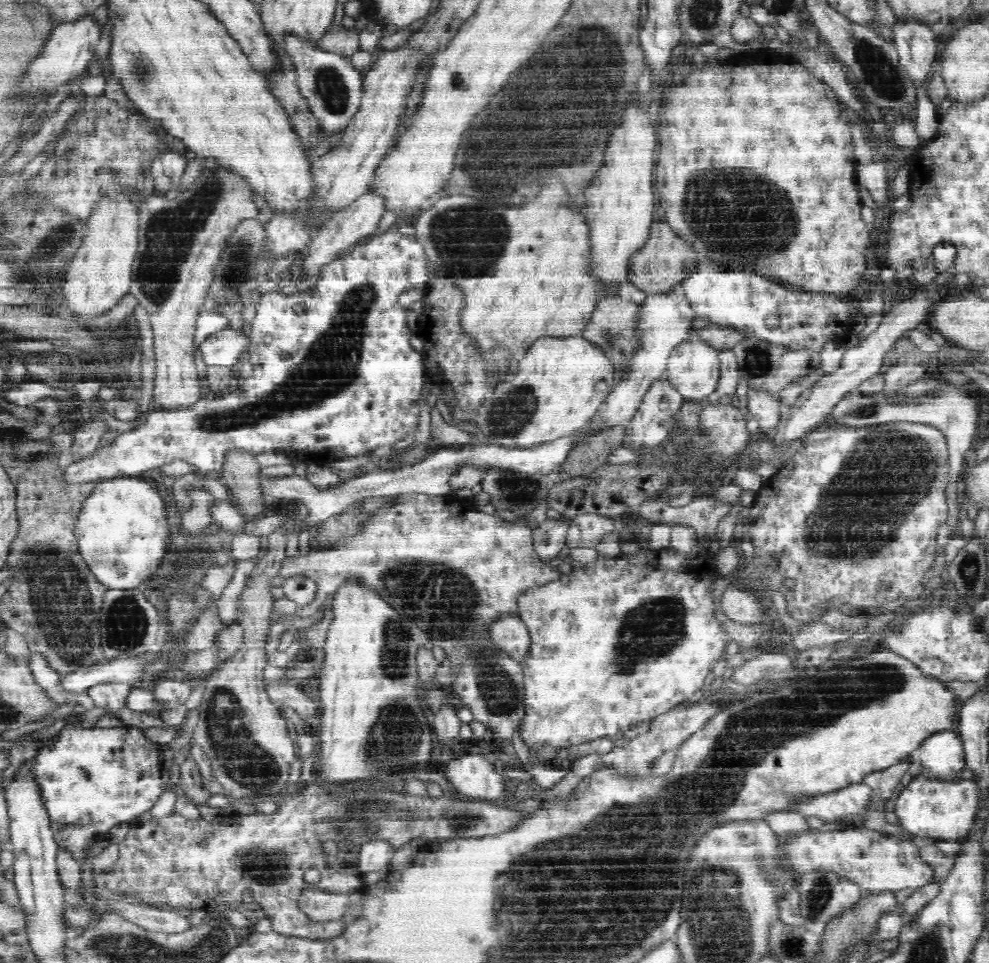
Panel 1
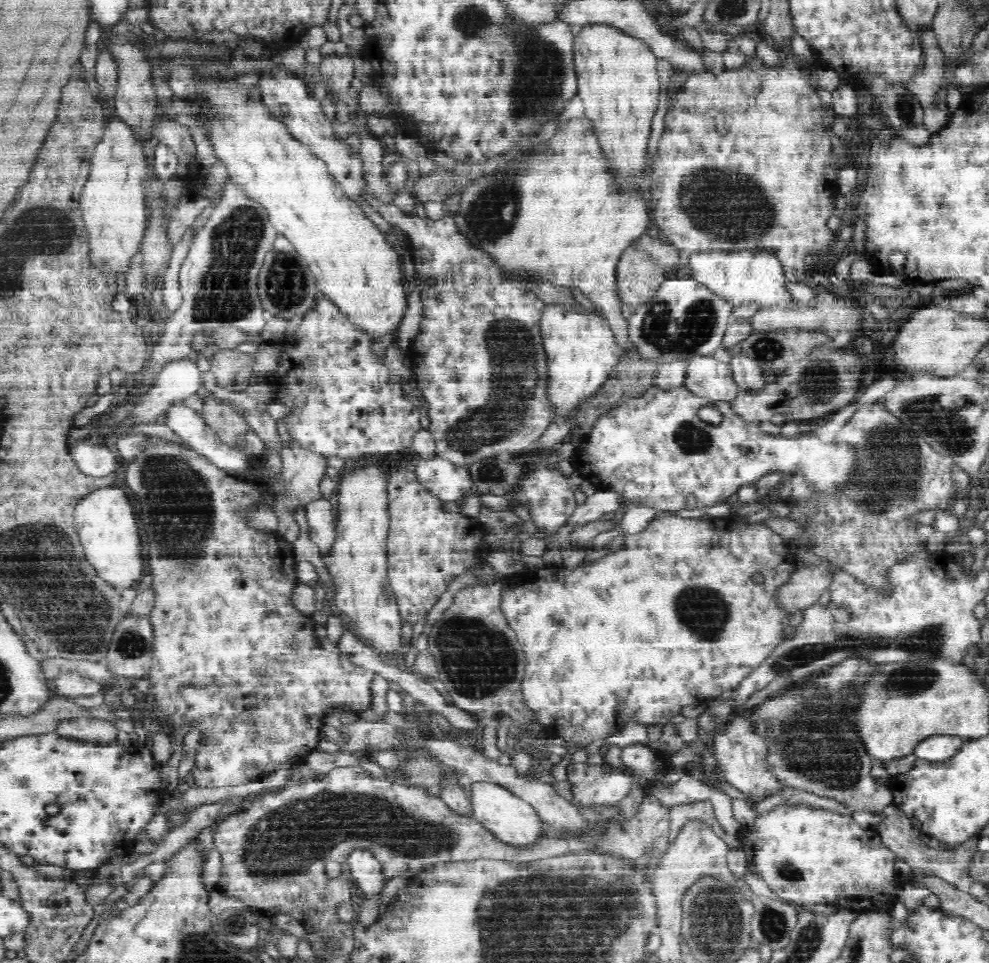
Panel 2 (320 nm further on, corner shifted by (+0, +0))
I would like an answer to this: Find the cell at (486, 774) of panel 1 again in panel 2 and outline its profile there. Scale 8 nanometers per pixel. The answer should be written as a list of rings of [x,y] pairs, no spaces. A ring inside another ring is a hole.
[[[475,781],[467,785],[470,791],[471,813],[474,819],[489,828],[498,838],[512,844],[528,844],[540,834],[542,820],[527,801],[505,786],[492,782]]]

